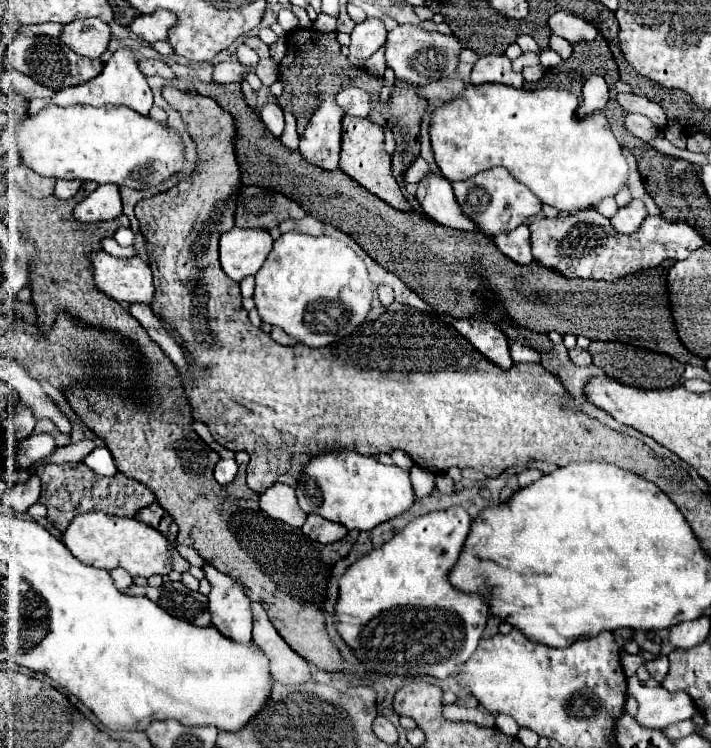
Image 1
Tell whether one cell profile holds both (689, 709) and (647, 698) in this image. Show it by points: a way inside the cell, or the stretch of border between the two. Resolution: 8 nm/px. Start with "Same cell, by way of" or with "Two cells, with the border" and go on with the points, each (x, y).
Same cell, by way of (668, 709)

